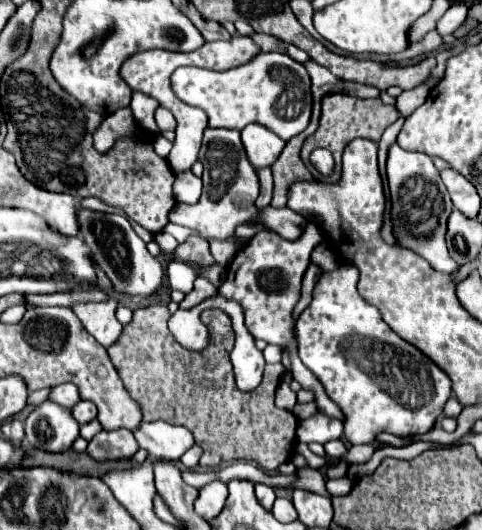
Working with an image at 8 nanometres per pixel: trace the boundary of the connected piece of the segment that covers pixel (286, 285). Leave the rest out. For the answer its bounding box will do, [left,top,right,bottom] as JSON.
[219,224,345,422]

